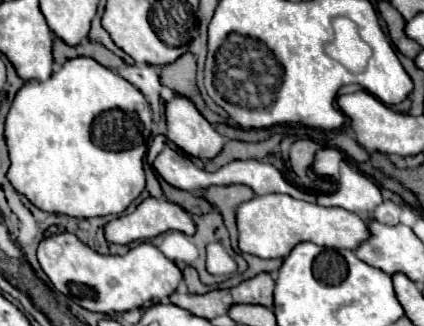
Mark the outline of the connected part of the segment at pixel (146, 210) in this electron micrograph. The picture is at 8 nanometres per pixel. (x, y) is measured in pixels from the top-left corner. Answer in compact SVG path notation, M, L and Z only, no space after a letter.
M145 198L133 212L123 214L123 216L107 222L105 224L105 238L113 244L131 244L131 242L137 242L137 240L155 238L155 236L159 236L163 232L169 232L169 230L177 230L177 232L183 232L183 234L191 236L195 232L195 224L193 224L191 214L185 212L181 206L169 202L169 200Z

